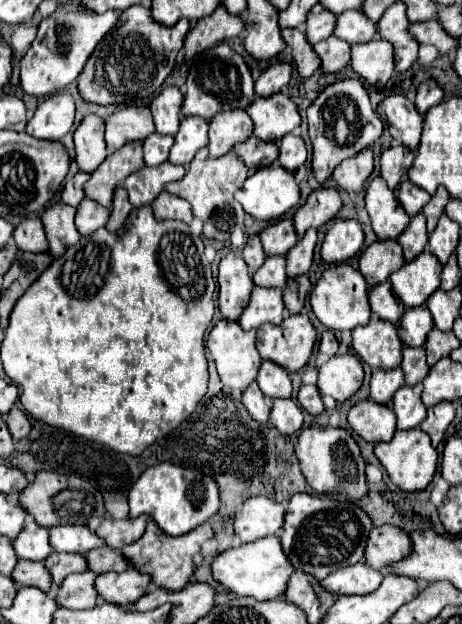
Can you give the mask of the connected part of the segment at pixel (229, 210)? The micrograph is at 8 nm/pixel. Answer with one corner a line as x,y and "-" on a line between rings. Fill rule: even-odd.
208,148
198,150
194,160
188,164
188,170
182,180
166,184
166,192
176,194
192,204
194,216
198,216
204,222
204,236
218,240
218,242
228,242
230,232
234,226
244,226
242,218
242,204
234,200
234,192
244,184
246,180
246,166
244,162
236,156
234,150
230,150
226,156
220,158
210,158

